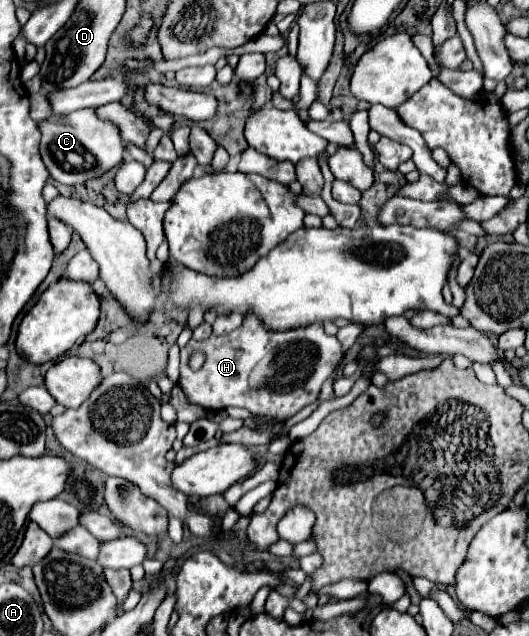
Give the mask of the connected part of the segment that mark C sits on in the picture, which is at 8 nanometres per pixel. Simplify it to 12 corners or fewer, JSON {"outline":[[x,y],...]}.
{"outline":[[94,109],[38,123],[54,181],[100,177],[124,155]]}

